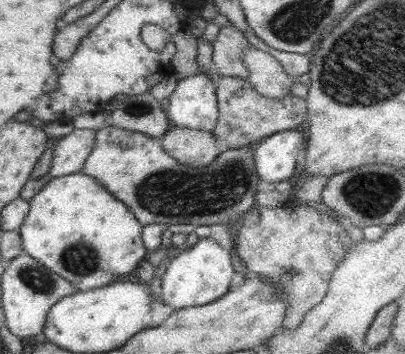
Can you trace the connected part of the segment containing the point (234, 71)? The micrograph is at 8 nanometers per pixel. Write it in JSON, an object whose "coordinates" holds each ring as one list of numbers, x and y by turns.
{"coordinates":[[231,24,222,26,213,44,213,70,218,76,246,79,247,66,243,64,243,49,249,47,247,38]]}

